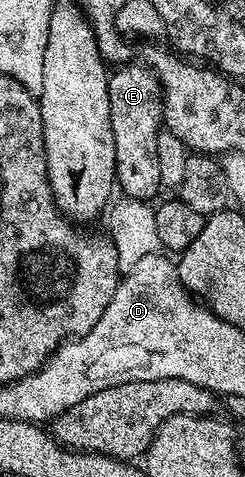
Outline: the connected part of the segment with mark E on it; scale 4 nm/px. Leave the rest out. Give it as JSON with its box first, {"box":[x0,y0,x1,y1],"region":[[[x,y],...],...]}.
{"box":[109,64,165,201],"region":[[[139,64],[118,67],[109,77],[109,101],[111,135],[115,138],[116,187],[120,191],[122,188],[130,200],[156,201],[157,191],[163,188],[157,157],[157,136],[163,131],[165,114],[161,81],[150,67]]]}

